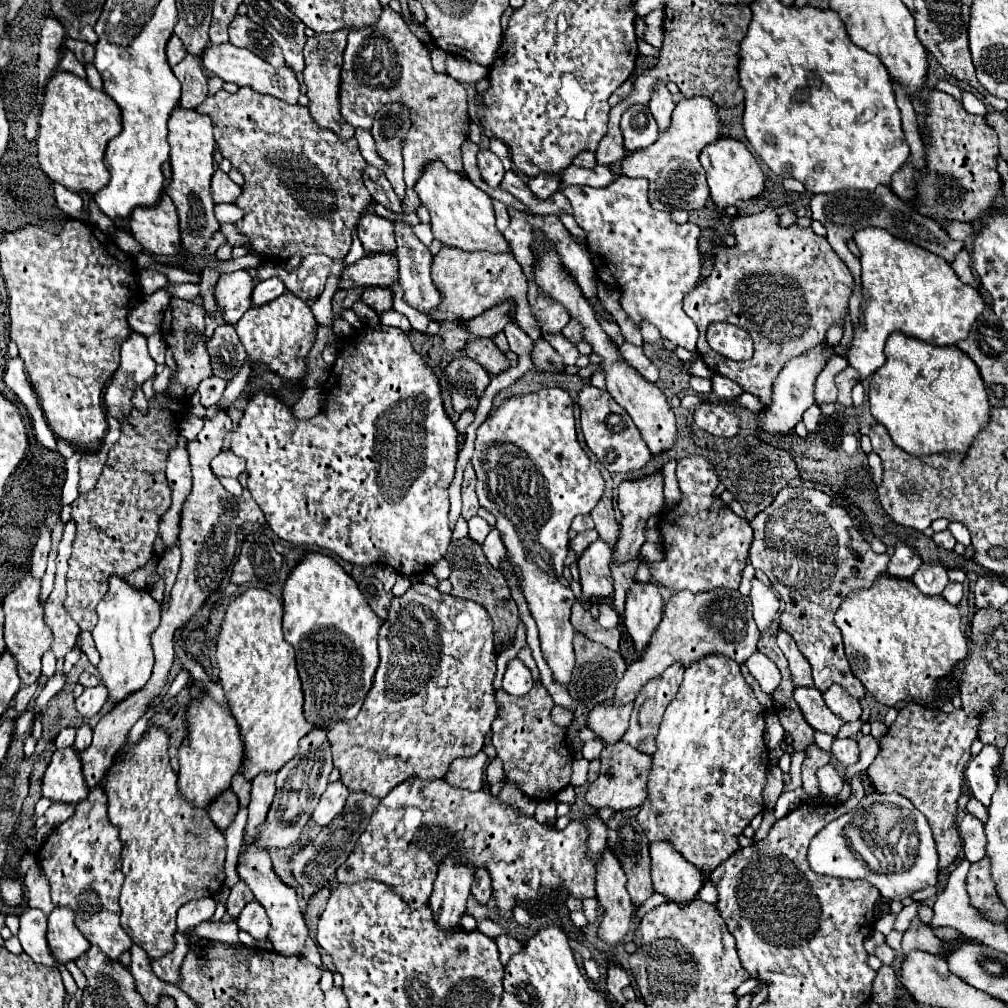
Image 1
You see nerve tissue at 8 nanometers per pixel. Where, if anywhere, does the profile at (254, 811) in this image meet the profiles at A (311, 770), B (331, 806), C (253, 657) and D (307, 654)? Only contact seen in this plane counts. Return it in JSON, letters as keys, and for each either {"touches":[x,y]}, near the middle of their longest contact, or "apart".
{"A":{"touches":[269,807]},"B":"apart","C":{"touches":[260,773]},"D":"apart"}

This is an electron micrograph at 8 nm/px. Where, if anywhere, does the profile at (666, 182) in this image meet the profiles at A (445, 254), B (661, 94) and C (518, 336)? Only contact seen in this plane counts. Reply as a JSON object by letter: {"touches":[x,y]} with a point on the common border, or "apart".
{"A":"apart","B":{"touches":[670,121]},"C":"apart"}

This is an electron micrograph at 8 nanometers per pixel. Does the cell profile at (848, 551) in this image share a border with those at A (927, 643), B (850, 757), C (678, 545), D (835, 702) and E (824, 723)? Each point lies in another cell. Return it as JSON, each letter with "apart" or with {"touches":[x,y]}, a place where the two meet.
{"A":{"touches":[842,637]},"B":"apart","C":{"touches":[752,540]},"D":{"touches":[844,690]},"E":{"touches":[817,688]}}

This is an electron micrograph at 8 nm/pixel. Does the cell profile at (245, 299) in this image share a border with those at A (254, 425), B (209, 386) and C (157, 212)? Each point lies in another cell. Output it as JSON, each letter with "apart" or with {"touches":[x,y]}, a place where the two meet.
{"A":"apart","B":"apart","C":"apart"}

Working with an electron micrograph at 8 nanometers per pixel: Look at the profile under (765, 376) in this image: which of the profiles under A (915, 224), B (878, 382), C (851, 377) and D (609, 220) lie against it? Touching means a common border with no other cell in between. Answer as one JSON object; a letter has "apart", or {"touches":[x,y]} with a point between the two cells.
{"A":{"touches":[835,251]},"B":"apart","C":"apart","D":{"touches":[691,320]}}

